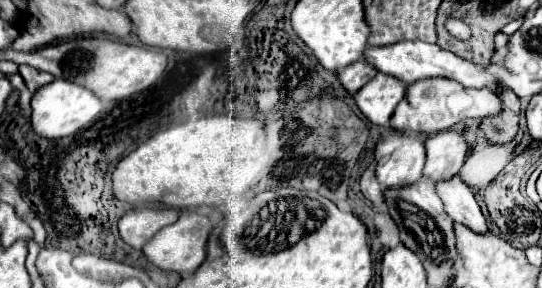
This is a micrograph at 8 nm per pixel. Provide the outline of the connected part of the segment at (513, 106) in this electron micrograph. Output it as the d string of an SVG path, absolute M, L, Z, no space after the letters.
M497 88L497 94L505 100L505 108L501 116L485 118L481 130L495 142L509 142L519 128L519 100L511 90Z

